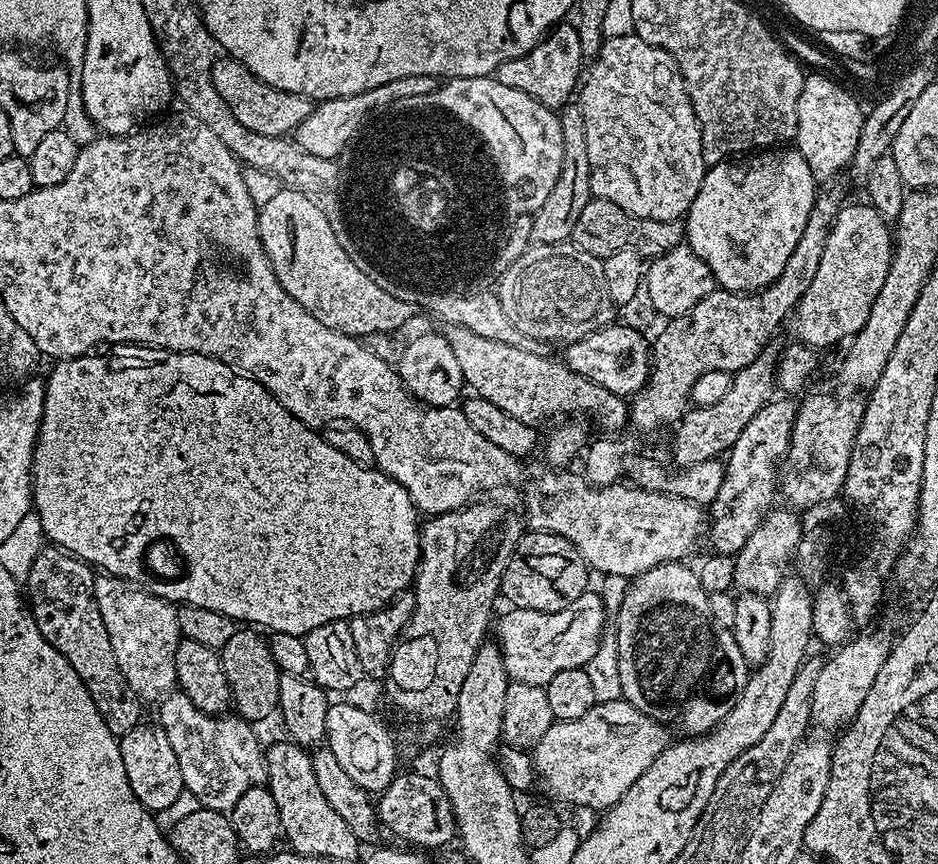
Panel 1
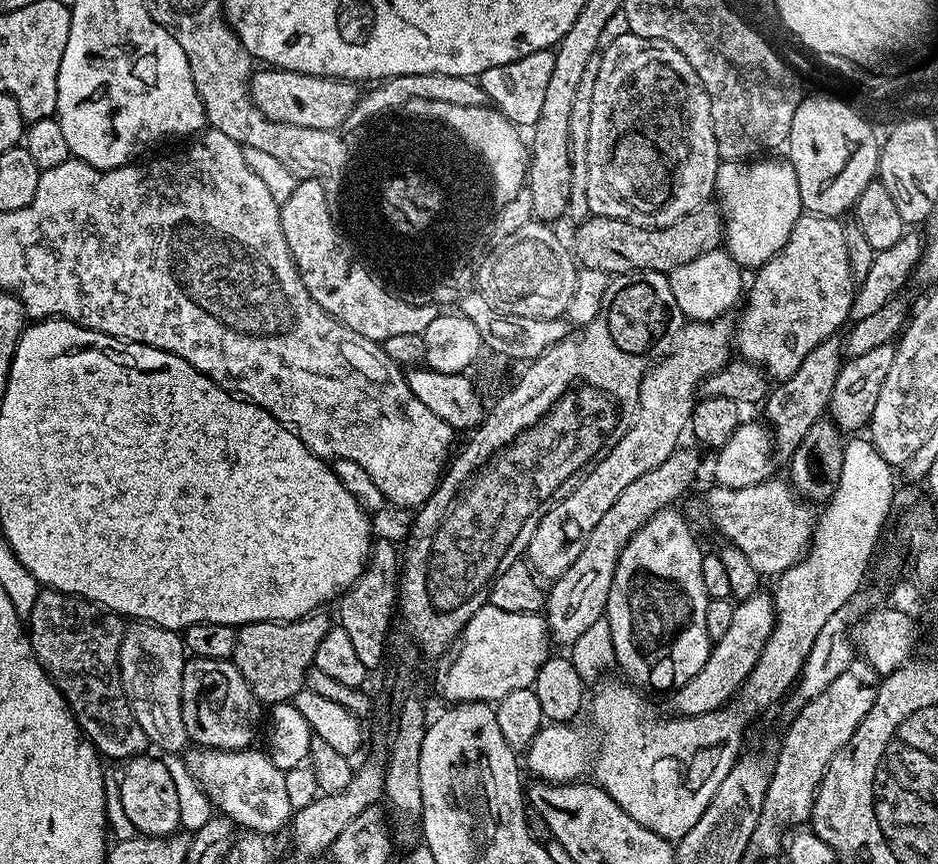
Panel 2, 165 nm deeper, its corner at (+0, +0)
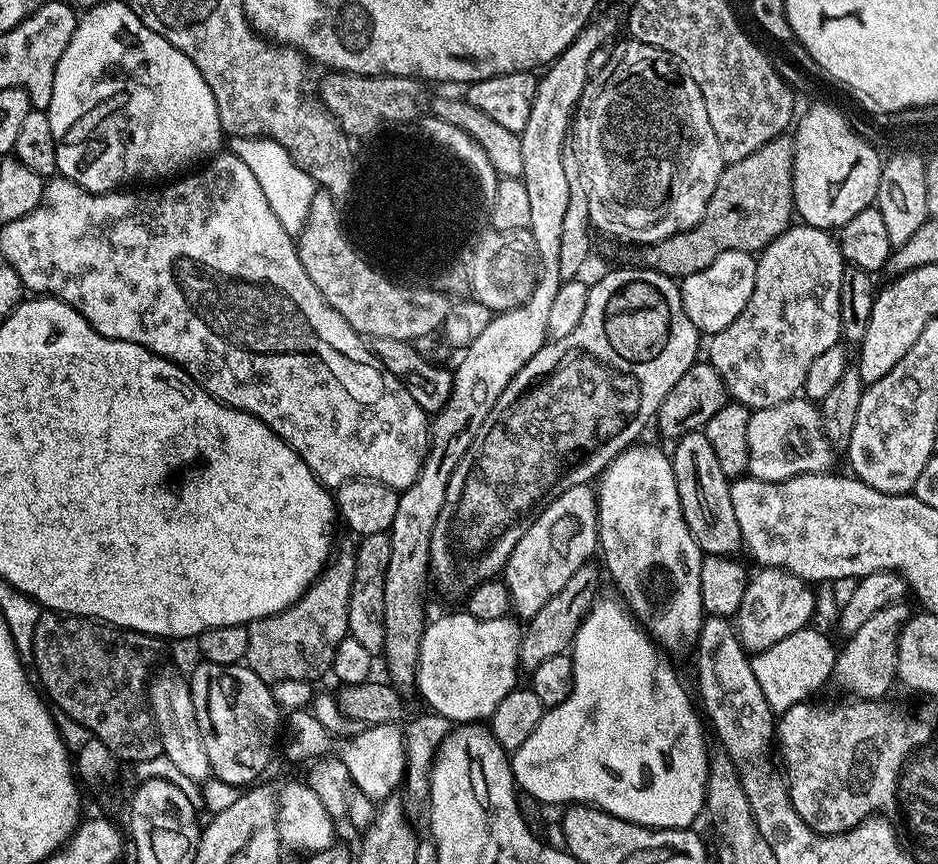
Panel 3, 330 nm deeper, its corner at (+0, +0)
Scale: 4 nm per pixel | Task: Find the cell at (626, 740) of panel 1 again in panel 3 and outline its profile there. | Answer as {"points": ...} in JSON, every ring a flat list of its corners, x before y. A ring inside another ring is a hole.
{"points":[[761,567,760,573,753,575,742,598,742,606,734,617,740,643,749,653,766,651,768,647,782,642,788,635,809,627,812,611,816,608,813,585,783,568]]}

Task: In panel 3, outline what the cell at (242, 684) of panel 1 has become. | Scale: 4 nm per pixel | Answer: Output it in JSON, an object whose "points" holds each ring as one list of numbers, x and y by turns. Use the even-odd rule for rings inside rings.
{"points":[[351,547,338,552,329,559,308,591,290,607,272,616,263,616,261,620,251,620,246,626,246,666,254,670,258,678,268,681,269,685,283,680,316,682,323,672,331,669,334,650,338,650,338,642,348,635,348,603,356,565,356,553]]}

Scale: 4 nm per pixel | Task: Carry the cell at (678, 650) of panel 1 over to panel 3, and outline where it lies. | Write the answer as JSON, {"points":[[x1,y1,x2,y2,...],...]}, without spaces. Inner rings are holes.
{"points":[[637,442,617,453,598,477,594,488,598,548,602,556,604,552,604,564,628,611,657,645,676,648,683,640,695,641,706,615,700,594,702,553,683,518,669,453,644,443]]}

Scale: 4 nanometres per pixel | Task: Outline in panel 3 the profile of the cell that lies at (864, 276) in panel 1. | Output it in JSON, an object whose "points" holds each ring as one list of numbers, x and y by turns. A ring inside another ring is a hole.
{"points":[[803,222,790,226,774,242,765,246,756,261,754,294,746,302,746,310,726,326,726,330,715,333,707,341,707,363,718,370,729,397,737,404,744,404,749,410,778,406,793,399,803,389,806,370,810,362,818,358,830,346,841,343,840,333,840,291,846,261,840,254,839,243,832,240,822,228,812,228]]}

